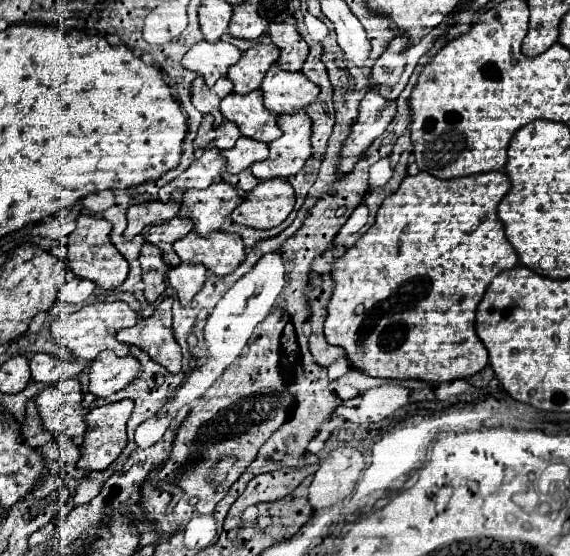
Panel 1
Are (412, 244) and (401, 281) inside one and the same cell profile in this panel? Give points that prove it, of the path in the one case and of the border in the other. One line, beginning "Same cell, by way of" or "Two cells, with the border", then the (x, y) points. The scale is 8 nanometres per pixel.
Same cell, by way of (401, 271)

